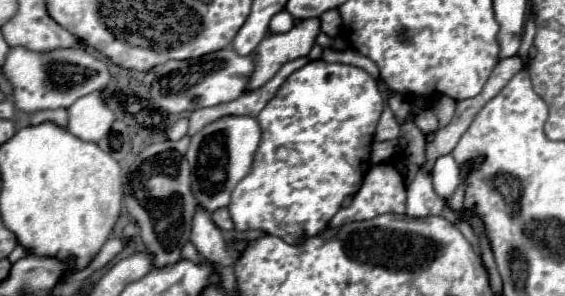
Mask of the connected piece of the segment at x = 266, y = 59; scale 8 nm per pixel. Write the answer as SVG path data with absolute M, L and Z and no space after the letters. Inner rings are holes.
M317 17L295 23L295 27L287 33L269 33L255 49L255 71L247 89L251 91L265 85L287 61L307 57L319 33L321 19Z

